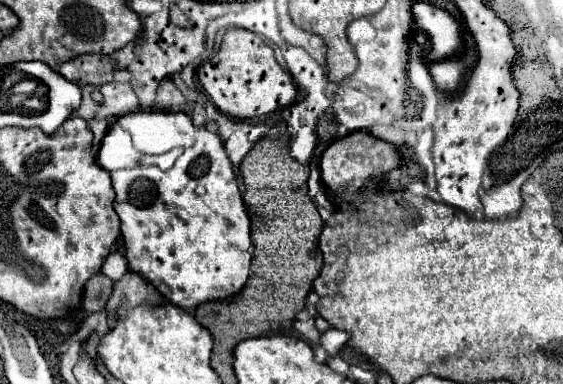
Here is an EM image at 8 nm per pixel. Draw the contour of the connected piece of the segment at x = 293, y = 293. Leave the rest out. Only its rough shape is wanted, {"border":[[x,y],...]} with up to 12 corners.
{"border":[[276,123],[240,163],[250,279],[194,317],[212,365],[290,325],[322,269],[310,169]]}

